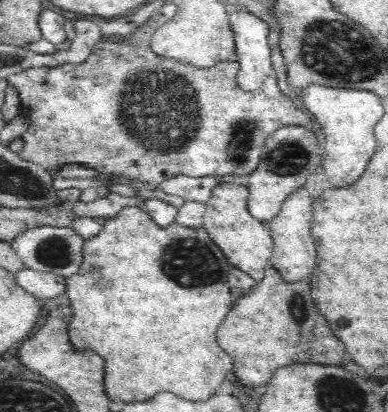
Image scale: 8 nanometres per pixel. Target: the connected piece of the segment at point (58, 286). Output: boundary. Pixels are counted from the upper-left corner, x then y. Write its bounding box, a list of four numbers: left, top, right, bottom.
[16,268,66,299]

